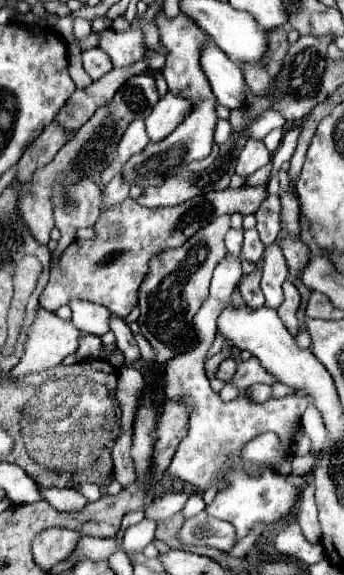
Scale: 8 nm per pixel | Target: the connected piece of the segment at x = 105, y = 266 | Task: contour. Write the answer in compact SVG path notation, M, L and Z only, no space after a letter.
M243 185L241 189L223 189L223 191L209 191L205 195L193 197L191 201L185 201L181 205L175 207L161 207L161 209L147 209L141 207L139 203L131 201L131 197L127 197L123 203L107 207L101 217L99 223L95 223L95 231L97 237L83 241L83 239L75 239L59 257L53 257L53 265L51 265L51 277L47 287L43 289L39 303L41 307L45 307L47 311L55 313L61 305L67 305L71 299L97 299L93 303L99 303L109 307L117 317L127 317L131 313L131 309L137 305L137 291L139 285L149 269L149 261L153 257L157 257L161 253L161 249L177 249L181 247L189 237L193 237L201 227L205 227L207 223L215 221L215 217L221 217L225 213L241 213L241 215L249 215L255 213L259 209L259 205L263 203L263 199L267 197L267 187L249 187Z

